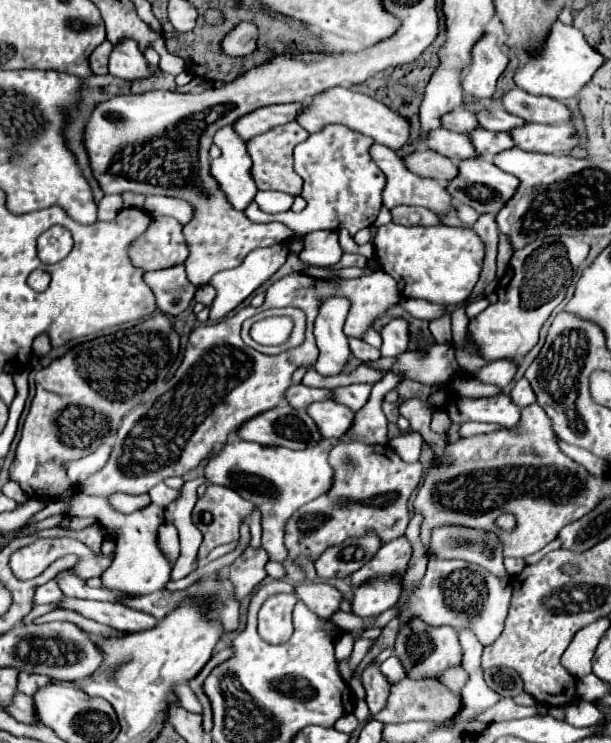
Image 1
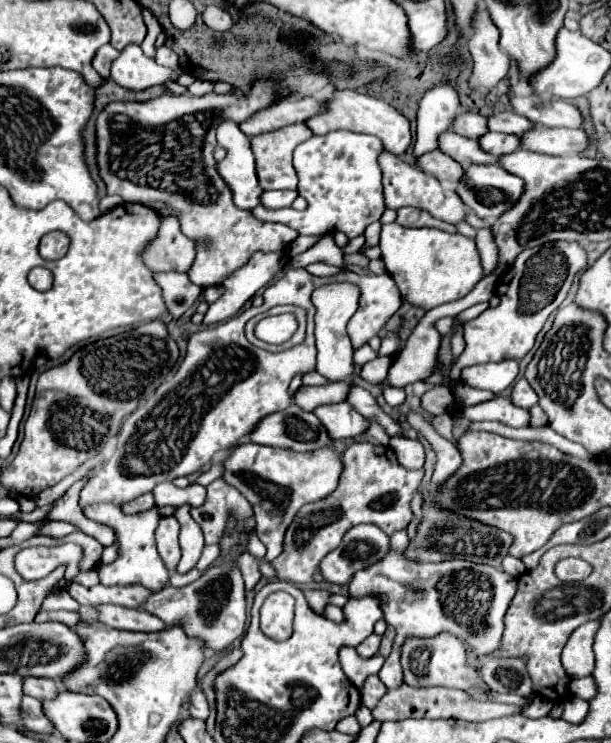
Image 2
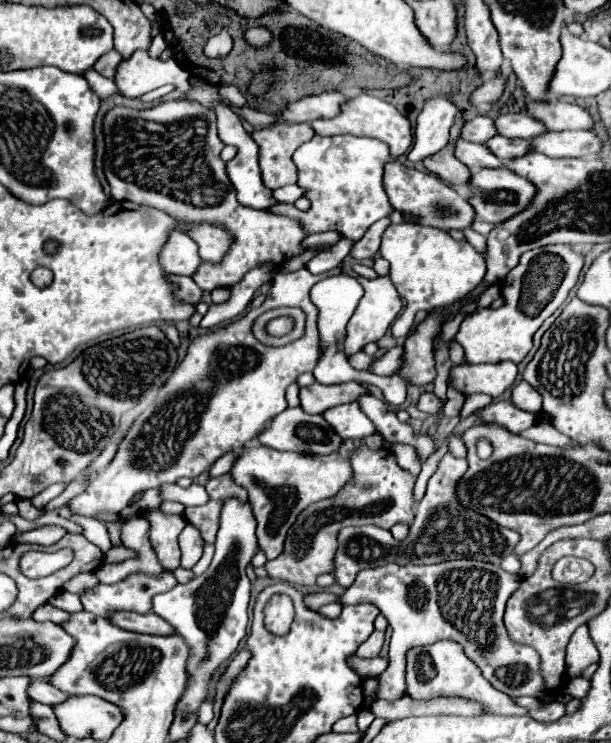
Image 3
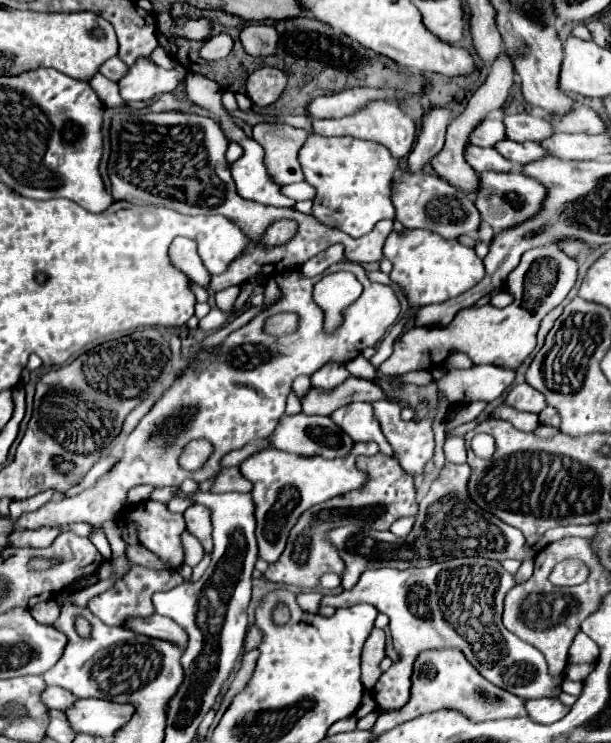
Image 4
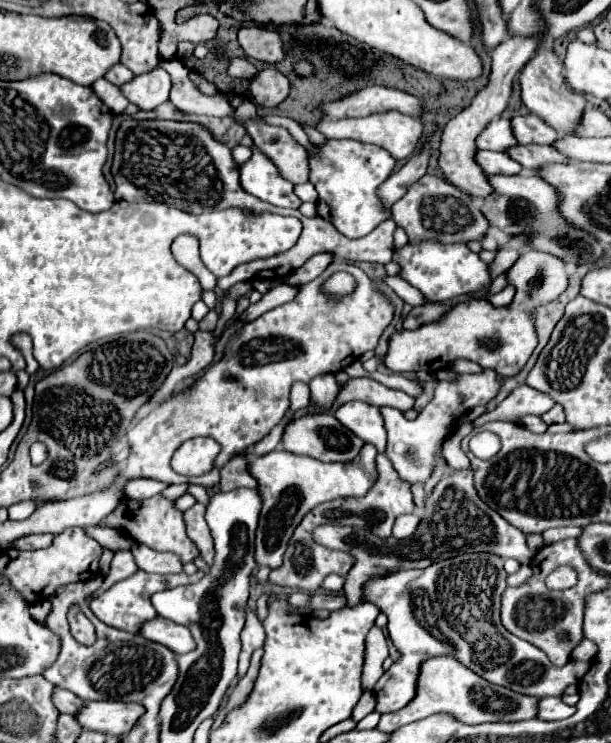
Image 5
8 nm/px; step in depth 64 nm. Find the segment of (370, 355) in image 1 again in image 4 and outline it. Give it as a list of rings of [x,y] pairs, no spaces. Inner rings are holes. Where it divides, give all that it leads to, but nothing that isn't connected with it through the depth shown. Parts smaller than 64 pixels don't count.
[[[359,354],[356,358],[347,362],[345,365],[347,370],[356,377],[372,381],[378,379],[376,369],[362,354]]]

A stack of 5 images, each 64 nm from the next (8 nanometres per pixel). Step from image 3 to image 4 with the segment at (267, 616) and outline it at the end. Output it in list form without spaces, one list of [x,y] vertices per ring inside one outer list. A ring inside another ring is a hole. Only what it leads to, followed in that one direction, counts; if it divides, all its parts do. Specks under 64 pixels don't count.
[[[278,604],[278,606],[272,610],[272,620],[274,620],[278,626],[284,626],[284,624],[290,620],[290,610],[288,610],[288,606]]]

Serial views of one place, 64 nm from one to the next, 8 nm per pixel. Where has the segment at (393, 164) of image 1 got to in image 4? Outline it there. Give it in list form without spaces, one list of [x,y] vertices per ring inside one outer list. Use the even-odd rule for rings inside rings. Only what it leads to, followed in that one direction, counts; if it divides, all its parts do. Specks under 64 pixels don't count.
[[[398,168],[392,178],[392,204],[396,208],[396,218],[406,228],[426,228],[438,232],[444,238],[458,238],[460,234],[472,234],[478,230],[480,214],[474,202],[470,202],[462,190],[454,188],[436,174],[408,172]]]

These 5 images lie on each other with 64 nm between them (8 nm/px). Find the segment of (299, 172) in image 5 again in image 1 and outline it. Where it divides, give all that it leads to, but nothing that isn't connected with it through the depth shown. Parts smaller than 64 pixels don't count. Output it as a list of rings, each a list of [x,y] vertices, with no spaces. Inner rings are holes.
[[[288,122],[288,124],[272,128],[262,136],[254,136],[252,140],[246,142],[248,154],[252,158],[250,172],[252,172],[252,178],[260,190],[278,190],[278,192],[286,192],[290,196],[300,196],[302,178],[292,170],[292,150],[304,138],[308,138],[308,132],[304,132],[304,128],[300,128],[300,124]]]

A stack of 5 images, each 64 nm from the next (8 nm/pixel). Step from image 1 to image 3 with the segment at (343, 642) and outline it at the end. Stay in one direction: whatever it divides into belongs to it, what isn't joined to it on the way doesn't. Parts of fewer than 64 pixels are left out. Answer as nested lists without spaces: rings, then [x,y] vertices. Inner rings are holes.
[[[354,654],[350,658],[350,666],[356,670],[360,680],[364,680],[368,676],[380,676],[386,670],[388,660],[386,658],[360,658]]]

